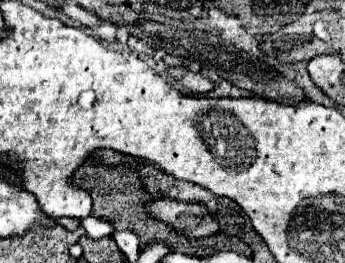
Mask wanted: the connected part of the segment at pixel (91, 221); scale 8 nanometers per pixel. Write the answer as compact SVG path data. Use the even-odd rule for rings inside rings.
M84 218L84 220L80 220L80 228L86 232L88 238L102 238L102 236L112 234L110 222L106 222L102 218Z

